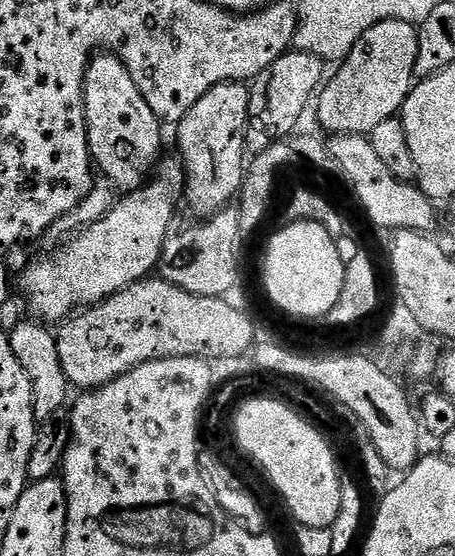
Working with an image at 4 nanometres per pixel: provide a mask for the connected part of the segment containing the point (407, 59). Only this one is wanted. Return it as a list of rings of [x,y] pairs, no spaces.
[[[390,19],[367,29],[338,70],[320,89],[315,104],[320,124],[335,136],[367,136],[382,121],[396,117],[415,82],[418,27],[407,21]]]

